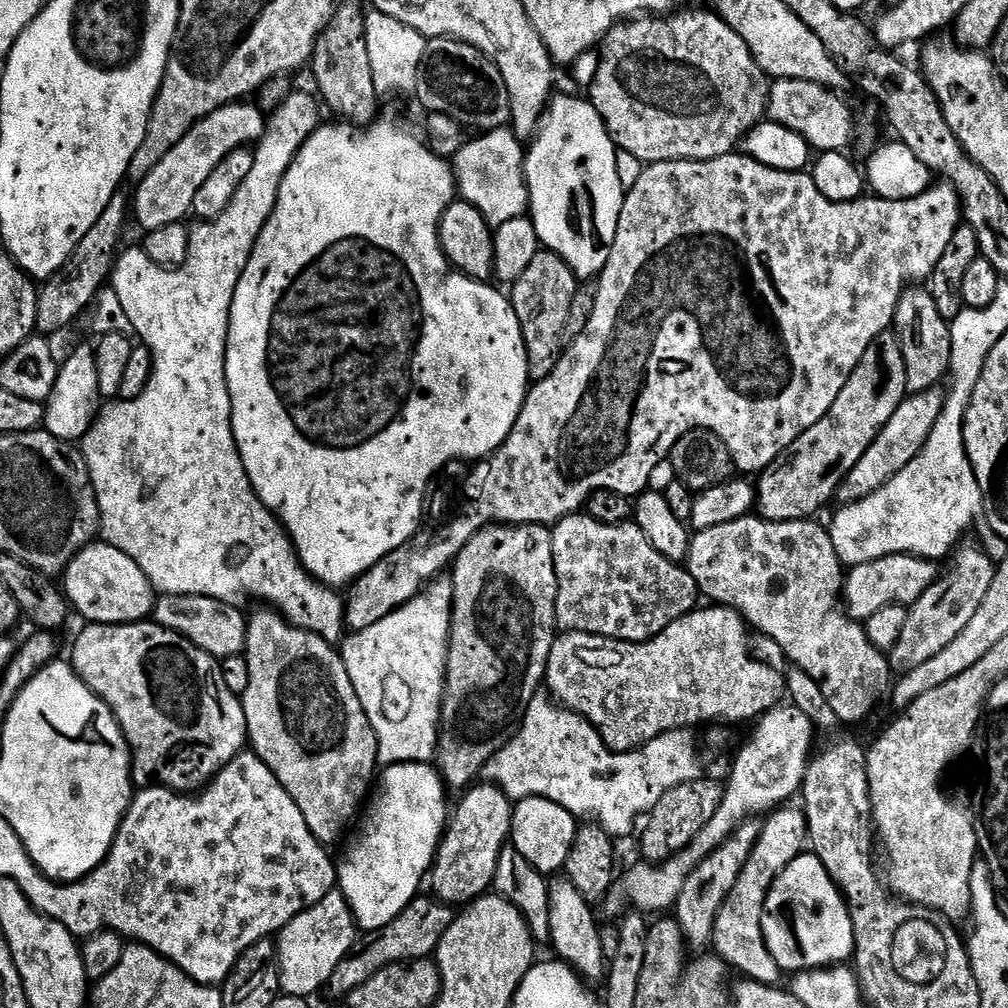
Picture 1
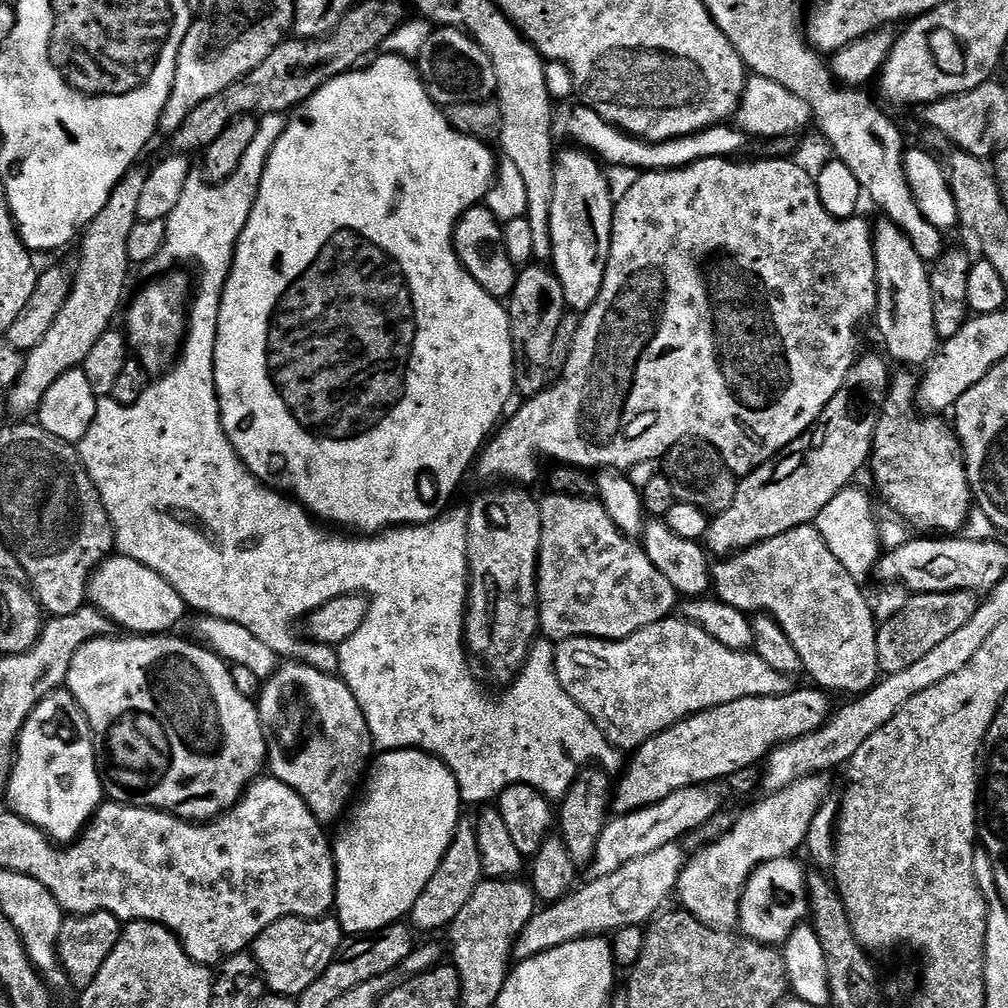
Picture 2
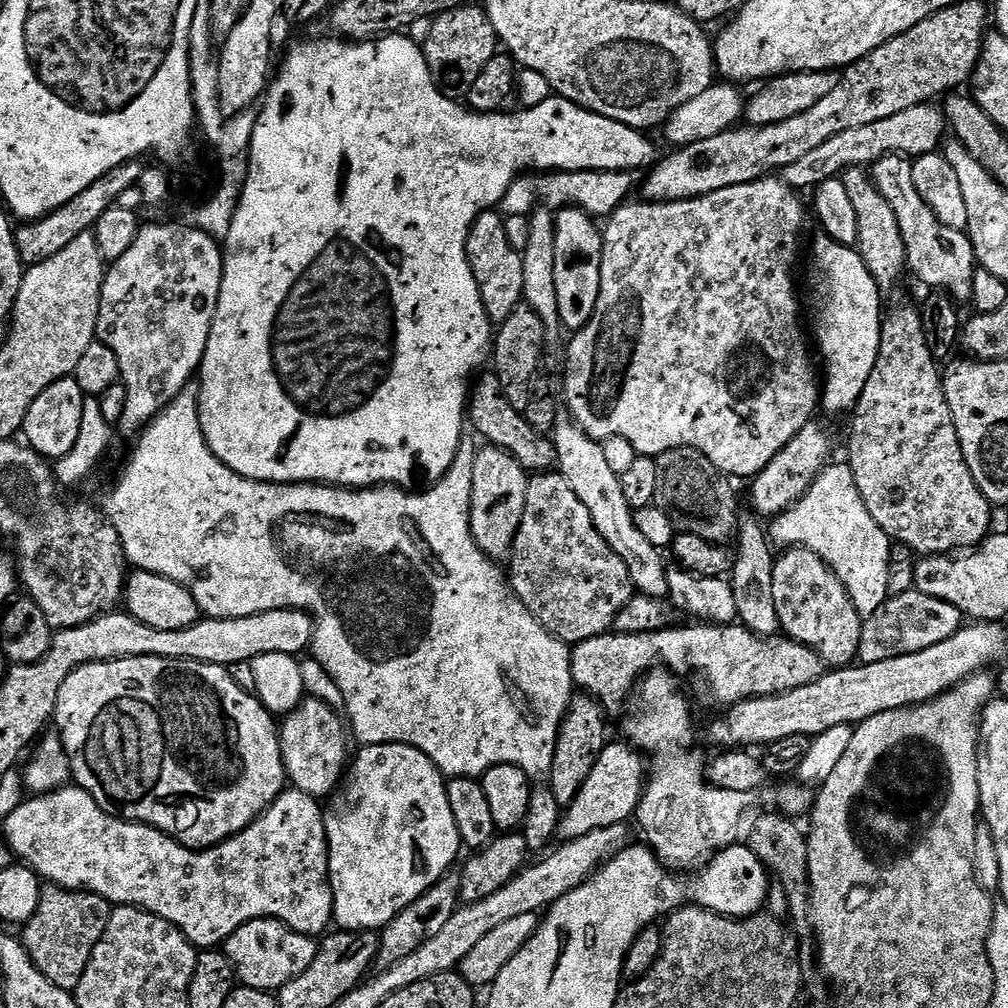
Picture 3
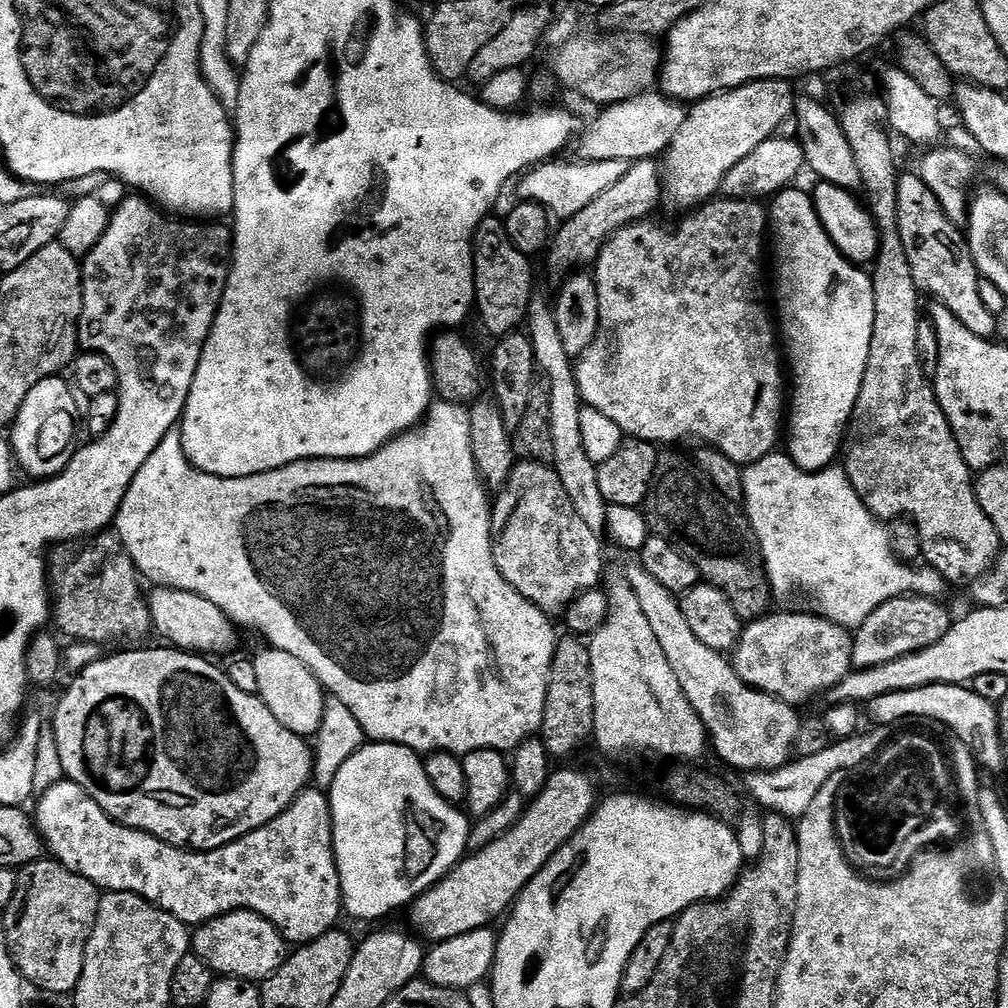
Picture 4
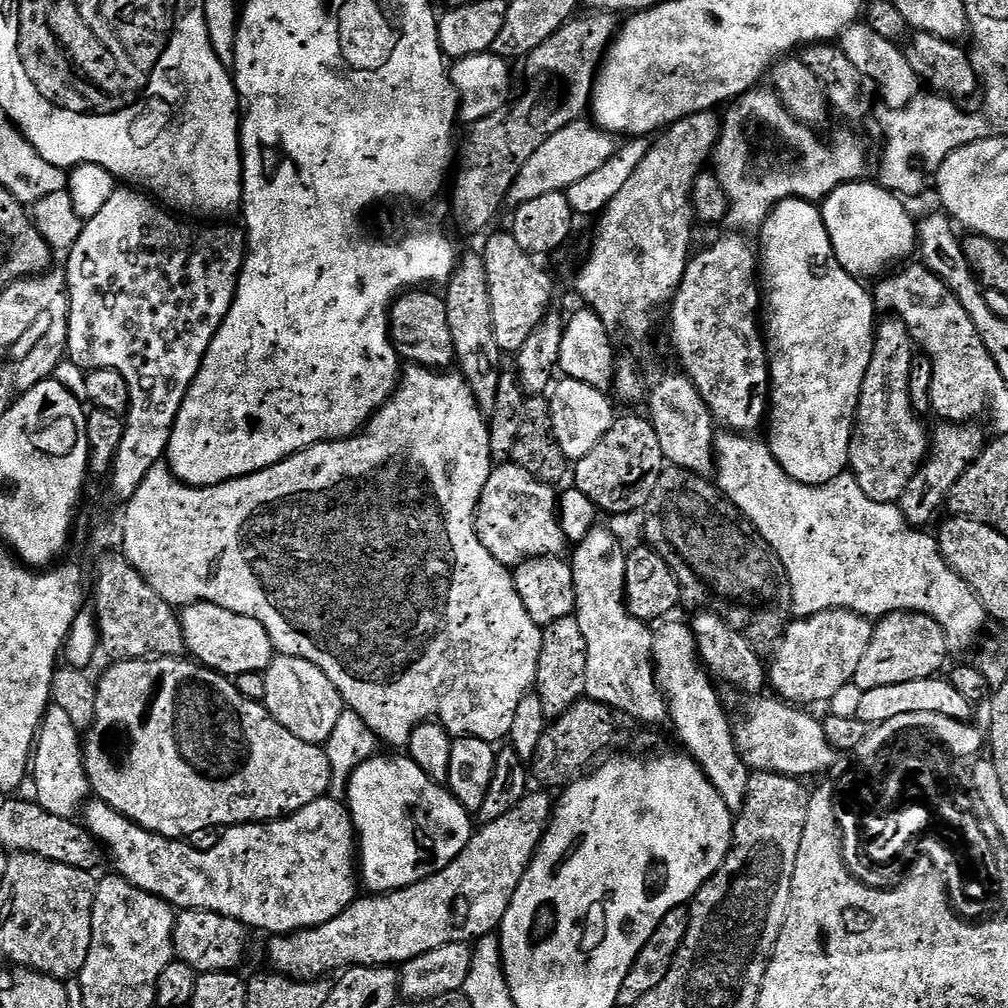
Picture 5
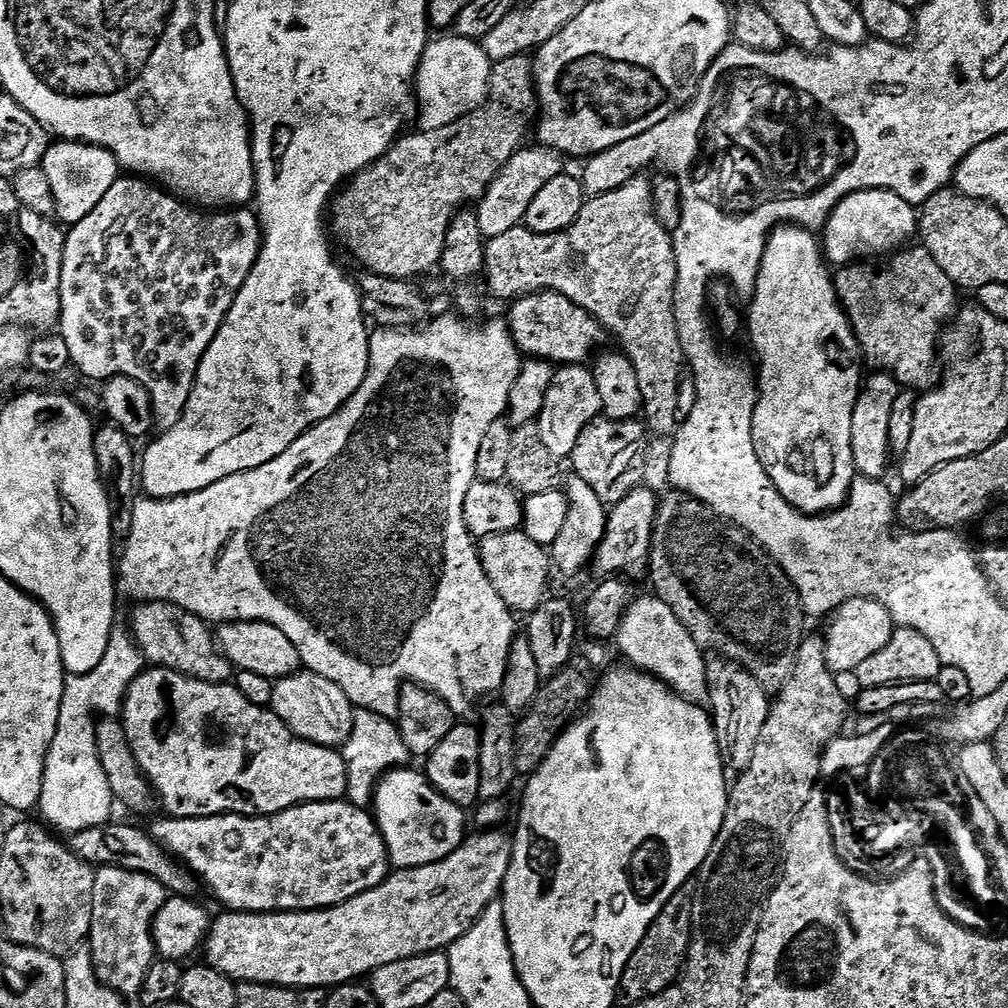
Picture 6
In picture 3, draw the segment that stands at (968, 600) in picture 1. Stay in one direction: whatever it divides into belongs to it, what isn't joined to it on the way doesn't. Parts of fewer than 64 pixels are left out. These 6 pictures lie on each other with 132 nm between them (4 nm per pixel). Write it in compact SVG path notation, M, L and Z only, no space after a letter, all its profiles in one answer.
M915 590L901 596L889 596L887 602L860 625L859 663L886 662L886 658L898 658L906 654L914 654L918 650L926 650L926 646L938 646L938 642L946 642L946 638L953 636L961 626L962 613L954 606L950 606L950 602L942 602L938 598Z

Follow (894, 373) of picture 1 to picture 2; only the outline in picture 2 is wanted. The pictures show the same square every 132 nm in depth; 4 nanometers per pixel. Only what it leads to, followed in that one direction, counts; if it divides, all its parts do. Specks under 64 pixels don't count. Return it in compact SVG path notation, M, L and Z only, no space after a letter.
M879 351L877 352L868 352L865 356L863 353L857 359L846 374L846 382L842 382L838 394L830 398L826 410L822 410L820 417L797 440L791 440L774 459L767 460L737 483L734 502L730 502L727 510L719 513L709 523L702 539L705 549L713 557L727 558L770 538L778 538L778 534L786 534L786 530L794 530L803 524L812 524L816 515L843 488L849 487L855 481L852 479L863 468L865 471L872 455L872 438L876 433L878 413L884 403L884 395L888 392L890 379L889 361Z

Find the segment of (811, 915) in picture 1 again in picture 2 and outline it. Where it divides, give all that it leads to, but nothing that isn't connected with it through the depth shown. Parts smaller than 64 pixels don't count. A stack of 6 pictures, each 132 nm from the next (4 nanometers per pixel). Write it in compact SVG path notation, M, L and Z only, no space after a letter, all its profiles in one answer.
M783 856L758 866L744 884L744 892L740 895L738 928L747 939L756 940L760 944L783 945L790 938L791 932L805 923L809 916L806 868L792 856Z

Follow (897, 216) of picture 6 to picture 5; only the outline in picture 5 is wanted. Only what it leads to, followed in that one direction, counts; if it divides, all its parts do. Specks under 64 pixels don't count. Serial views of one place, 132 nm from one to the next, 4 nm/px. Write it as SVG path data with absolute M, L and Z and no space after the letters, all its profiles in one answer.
M876 182L864 183L838 185L822 200L822 211L836 261L846 274L868 282L871 276L883 277L892 268L891 264L899 265L909 259L911 252L913 255L917 251L918 224L915 219L912 221L911 214L904 209L905 201L897 193Z

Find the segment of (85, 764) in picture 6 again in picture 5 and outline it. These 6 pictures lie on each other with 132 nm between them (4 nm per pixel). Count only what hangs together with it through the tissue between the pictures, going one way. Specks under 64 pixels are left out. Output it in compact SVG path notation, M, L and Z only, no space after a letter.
M49 707L44 713L44 720L40 724L38 739L34 745L34 755L30 761L30 780L36 783L36 803L50 810L50 814L75 817L81 805L89 799L90 789L88 775L84 769L81 737L71 725L66 712L58 707Z

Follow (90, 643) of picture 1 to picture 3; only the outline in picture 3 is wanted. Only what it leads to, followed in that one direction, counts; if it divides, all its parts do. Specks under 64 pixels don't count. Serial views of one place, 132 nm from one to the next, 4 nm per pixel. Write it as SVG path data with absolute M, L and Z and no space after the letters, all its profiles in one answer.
M143 656L142 658L103 660L97 664L84 664L81 668L73 670L70 678L66 678L66 682L62 682L58 690L54 725L56 724L55 731L64 743L64 753L68 756L71 779L89 792L94 802L102 806L102 810L112 812L114 809L115 815L121 820L148 824L151 828L157 828L158 831L174 837L185 848L199 850L215 848L216 845L229 840L231 836L237 836L239 832L249 828L280 797L281 792L285 791L286 777L280 749L280 734L277 721L272 720L275 720L273 713L269 712L253 693L242 690L242 686L234 682L231 671L225 665L207 664L197 660L171 660Z

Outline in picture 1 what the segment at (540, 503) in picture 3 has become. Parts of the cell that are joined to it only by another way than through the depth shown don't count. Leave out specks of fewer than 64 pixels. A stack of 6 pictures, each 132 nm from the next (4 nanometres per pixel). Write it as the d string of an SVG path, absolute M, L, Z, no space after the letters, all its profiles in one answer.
M577 514L562 518L552 528L552 545L554 546L554 570L558 574L558 598L556 599L556 627L561 633L585 632L591 636L604 636L608 640L622 640L626 644L643 644L645 640L653 640L670 622L678 622L698 604L698 593L694 578L688 572L687 567L681 566L675 560L668 560L642 534L642 530L634 522L626 524L603 524L587 514Z

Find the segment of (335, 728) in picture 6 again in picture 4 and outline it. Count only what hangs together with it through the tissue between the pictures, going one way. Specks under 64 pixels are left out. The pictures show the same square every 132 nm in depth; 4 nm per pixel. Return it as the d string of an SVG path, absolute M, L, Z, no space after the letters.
M269 647L254 663L258 670L258 695L260 701L294 734L305 738L315 737L316 731L322 726L324 701L326 693L320 687L316 675L306 667L294 654L286 654L282 650Z

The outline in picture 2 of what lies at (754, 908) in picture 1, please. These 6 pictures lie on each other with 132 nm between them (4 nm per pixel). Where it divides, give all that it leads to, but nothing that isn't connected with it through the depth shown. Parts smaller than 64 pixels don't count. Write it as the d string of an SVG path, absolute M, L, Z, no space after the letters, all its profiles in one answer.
M824 774L803 776L801 780L795 780L793 784L787 784L776 792L764 794L757 804L750 805L729 826L728 832L722 833L713 844L706 845L693 860L691 857L685 863L676 883L675 895L680 896L679 907L701 920L707 928L735 929L740 923L740 895L744 892L744 884L750 878L750 874L754 874L754 870L766 862L774 862L783 856L792 856L805 847L810 824L818 814L819 808L829 799L828 778Z

